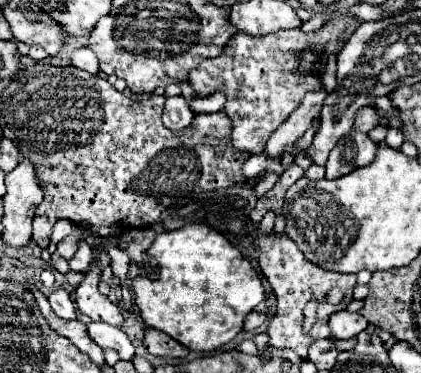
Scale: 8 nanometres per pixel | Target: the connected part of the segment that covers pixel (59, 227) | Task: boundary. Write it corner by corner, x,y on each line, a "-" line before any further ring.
58,220
54,224
54,230
52,230
52,244
58,244
60,240
64,240
70,232
74,230
74,224
68,222
68,220

